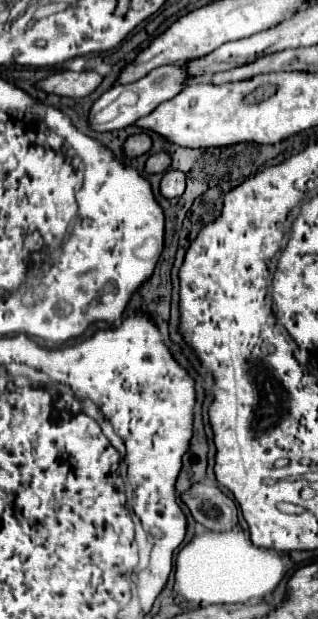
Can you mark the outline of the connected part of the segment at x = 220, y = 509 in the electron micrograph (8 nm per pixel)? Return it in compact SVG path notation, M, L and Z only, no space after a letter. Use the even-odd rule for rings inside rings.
M194 483L180 497L190 509L192 517L210 531L228 531L238 523L236 503L216 485Z

